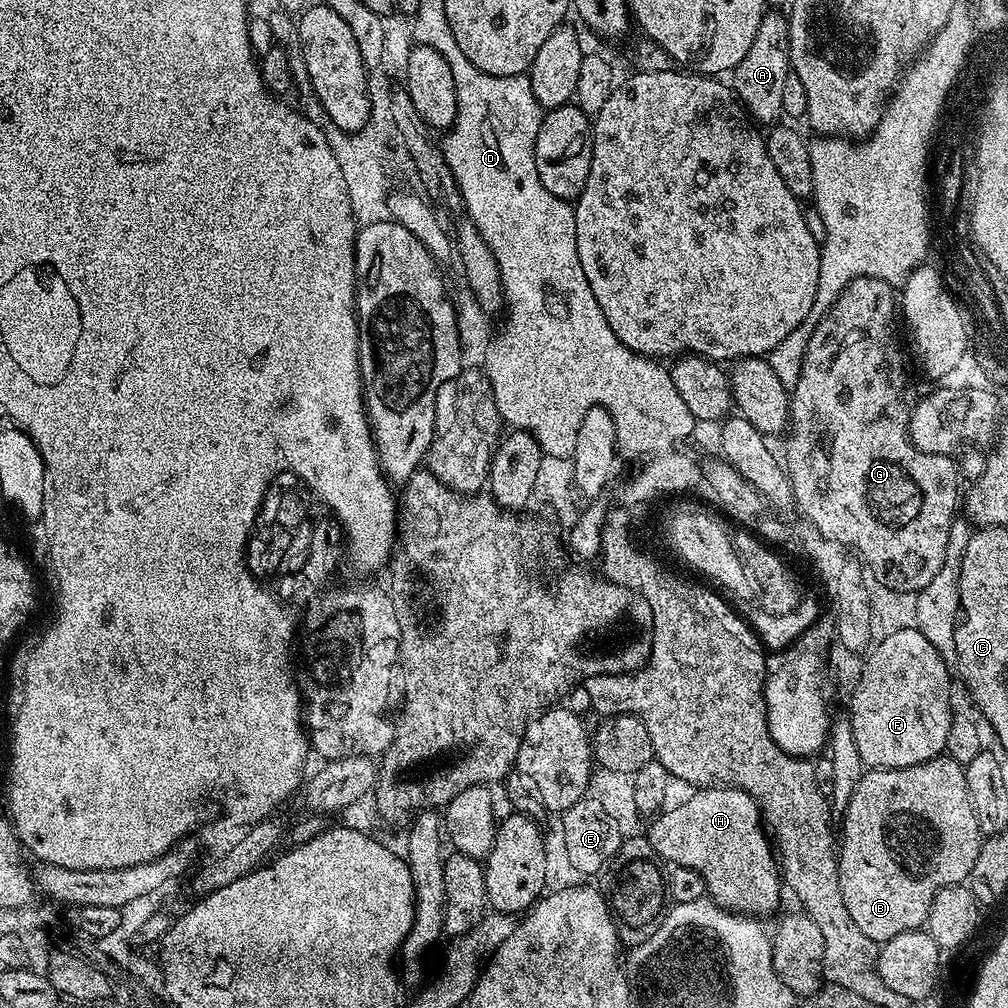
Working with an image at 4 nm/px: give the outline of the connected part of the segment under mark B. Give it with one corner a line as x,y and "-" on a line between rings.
941,754
934,757
933,760
927,760
922,762
918,766
906,766
905,768
873,768
865,771
864,775
860,777
858,786
854,786
854,794
850,794
850,802
848,808
842,814
842,820
844,820
844,836
842,832
842,839
838,844
838,859
840,861
840,885
842,886
842,902
846,902
846,910
850,910
850,918
854,918
854,926
858,926
858,930
862,930
862,934
866,934
866,938
877,942
883,942
894,938
894,934
906,934
907,932
914,932
923,929
928,922
928,915
930,914
930,902
934,902
934,894
938,894
938,890
942,890
946,886
951,884
965,883
971,877
974,870
974,862
978,858
980,853
980,845
982,843
982,833
978,826
978,818
974,814
974,806
972,805
972,799
970,798
970,790
966,786
966,774
964,773
964,765
954,762
948,755

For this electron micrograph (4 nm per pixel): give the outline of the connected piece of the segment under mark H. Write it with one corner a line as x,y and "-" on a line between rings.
713,786
693,791
689,800
681,802
677,808
669,807
647,825
646,835
650,846
660,855
661,861
677,868
694,870
704,879
707,895
720,907
730,912
738,912
753,918
765,918
780,904
782,873
774,851
773,841
762,823
762,813
756,799
740,788

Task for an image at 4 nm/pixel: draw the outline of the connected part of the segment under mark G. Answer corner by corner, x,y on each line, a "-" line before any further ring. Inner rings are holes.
860,276
844,287
840,299
819,317
818,323
812,329
812,337
806,346
806,354
802,362
802,374
798,374
796,387
790,392
790,431
787,433
788,445
782,453
786,465
788,480
792,484
795,507
813,524
812,528
826,539
833,540
845,547
855,549
863,558
871,577
884,583
890,590
898,592
917,593
926,586
938,570
942,570
942,562
946,558
946,538
950,538
950,526
957,519
956,499
961,499
961,473
958,464
952,456
942,454
926,454
912,442
908,423
912,417
913,397
908,397
908,360
904,357
904,348
896,337
896,320
898,324
898,296
893,285
885,280

